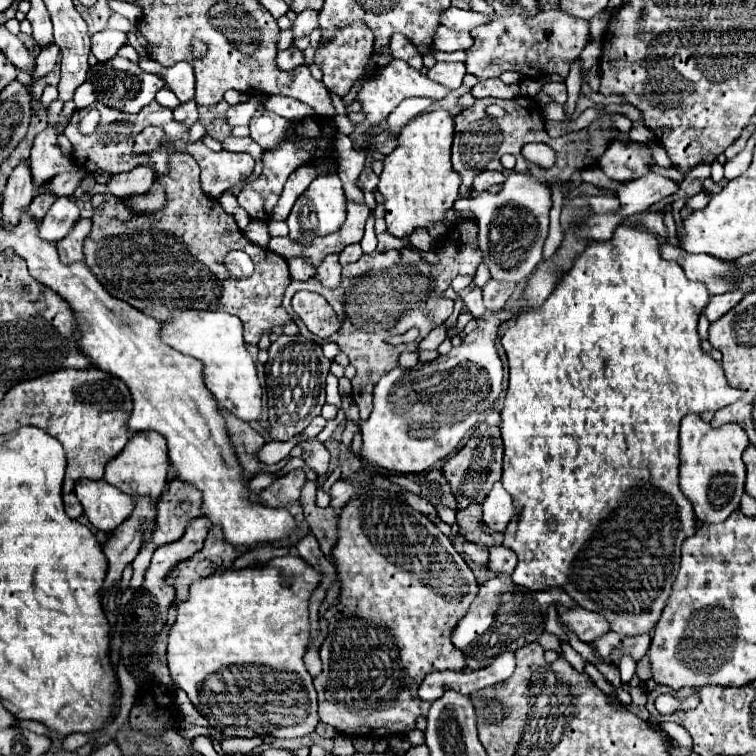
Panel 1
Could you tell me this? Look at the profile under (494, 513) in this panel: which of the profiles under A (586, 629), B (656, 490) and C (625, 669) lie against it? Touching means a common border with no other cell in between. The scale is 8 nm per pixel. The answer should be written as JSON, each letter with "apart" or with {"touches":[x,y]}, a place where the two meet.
{"A":"apart","B":{"touches":[513,502]},"C":"apart"}

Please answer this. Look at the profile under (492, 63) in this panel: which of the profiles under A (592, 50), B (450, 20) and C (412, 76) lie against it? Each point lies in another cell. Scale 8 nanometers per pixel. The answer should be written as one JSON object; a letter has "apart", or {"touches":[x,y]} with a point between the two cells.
{"A":{"touches":[584,48]},"B":{"touches":[479,25]},"C":"apart"}

